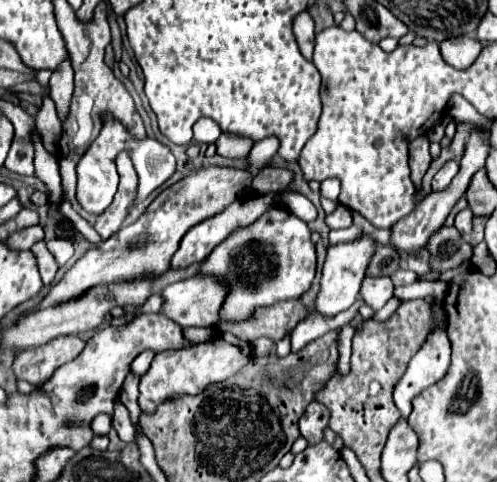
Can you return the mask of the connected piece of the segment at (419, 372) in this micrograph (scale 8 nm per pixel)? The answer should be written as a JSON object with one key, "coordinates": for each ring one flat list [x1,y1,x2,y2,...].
{"coordinates":[[438,328,438,332,430,332,430,336,426,336,426,344,422,344,418,354,410,360,406,374,394,388,394,402,404,418,412,412,412,398,438,382,446,374,448,364,450,340,446,330]]}

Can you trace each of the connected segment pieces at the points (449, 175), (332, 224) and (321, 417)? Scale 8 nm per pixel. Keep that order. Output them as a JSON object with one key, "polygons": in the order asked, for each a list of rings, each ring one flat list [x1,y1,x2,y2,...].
{"polygons":[[[456,160,446,162,446,164,436,172,436,176,434,176,434,180,432,180,432,190,444,190,444,188,452,182,452,178,458,174,458,170,460,170,460,164,458,164]],[[338,204,336,210,330,212,330,214,325,217,325,223,330,229,335,230,350,227,353,224,353,217,350,209,343,204]],[[314,400,314,404,306,408,302,420,298,422,300,434,308,440,308,444,318,444,324,440,324,430,328,428,328,420,330,420,330,410]]]}

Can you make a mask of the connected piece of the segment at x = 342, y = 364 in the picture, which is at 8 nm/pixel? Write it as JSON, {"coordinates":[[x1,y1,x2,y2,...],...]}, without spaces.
{"coordinates":[[345,325,340,329,338,337,338,370,341,374,348,374,350,371,350,357,352,349,352,338,354,336,355,329,350,325]]}

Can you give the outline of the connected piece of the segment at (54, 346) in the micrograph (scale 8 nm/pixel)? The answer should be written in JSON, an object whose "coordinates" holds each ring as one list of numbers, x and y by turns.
{"coordinates":[[58,336,40,348,18,352,14,360,16,378,40,386,54,374,58,366,74,360,82,348,84,340,78,336]]}

